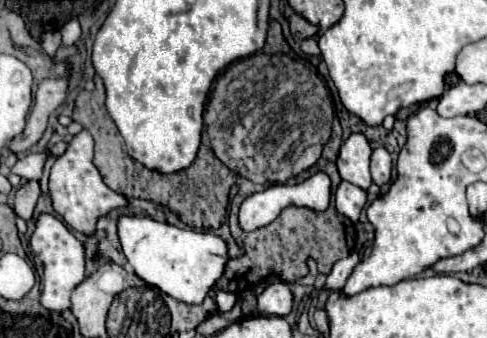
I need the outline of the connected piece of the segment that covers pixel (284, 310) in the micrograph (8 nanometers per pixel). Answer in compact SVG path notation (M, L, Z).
M282 280L272 282L258 296L258 312L262 316L288 316L292 312L292 292Z

